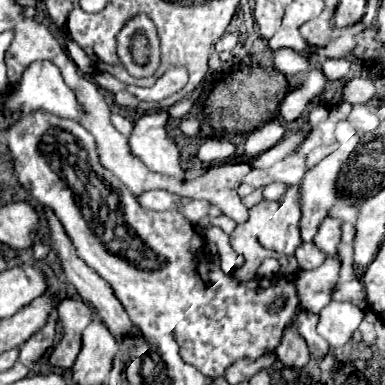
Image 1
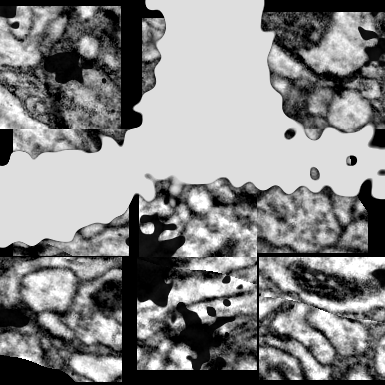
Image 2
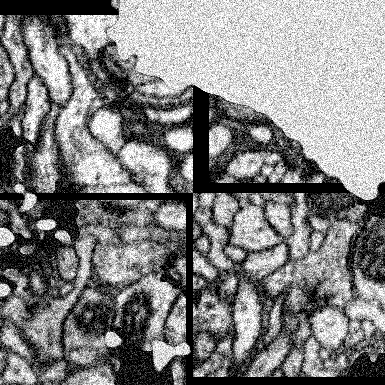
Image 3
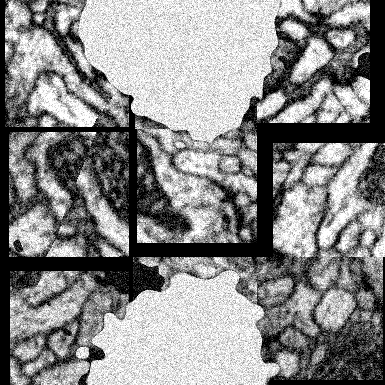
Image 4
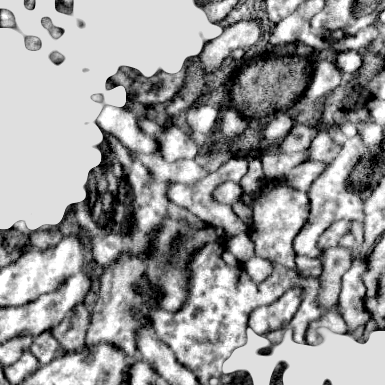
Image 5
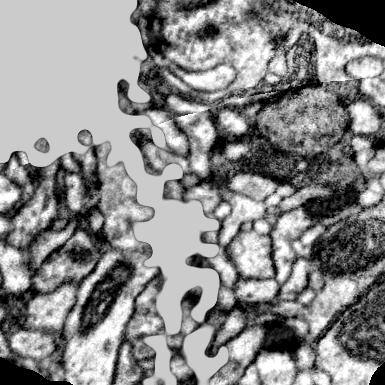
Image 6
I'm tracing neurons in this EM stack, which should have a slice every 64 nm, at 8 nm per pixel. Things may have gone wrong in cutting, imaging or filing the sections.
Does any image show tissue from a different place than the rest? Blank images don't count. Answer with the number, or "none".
none

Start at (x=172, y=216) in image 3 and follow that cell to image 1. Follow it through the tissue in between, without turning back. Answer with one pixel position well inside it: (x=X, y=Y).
(x=197, y=209)

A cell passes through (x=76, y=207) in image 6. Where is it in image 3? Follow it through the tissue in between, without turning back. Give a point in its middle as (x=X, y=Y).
(x=67, y=258)

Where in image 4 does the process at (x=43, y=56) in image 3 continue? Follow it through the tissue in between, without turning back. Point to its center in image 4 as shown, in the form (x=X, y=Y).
(x=51, y=95)

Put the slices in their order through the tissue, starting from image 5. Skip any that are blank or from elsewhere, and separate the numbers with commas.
5, 4, 1, 2, 6, 3

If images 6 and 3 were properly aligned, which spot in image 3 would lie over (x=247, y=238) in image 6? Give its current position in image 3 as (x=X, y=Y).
(x=246, y=216)

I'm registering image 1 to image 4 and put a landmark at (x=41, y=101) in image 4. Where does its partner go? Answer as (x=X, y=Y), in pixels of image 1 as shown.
(x=35, y=95)

